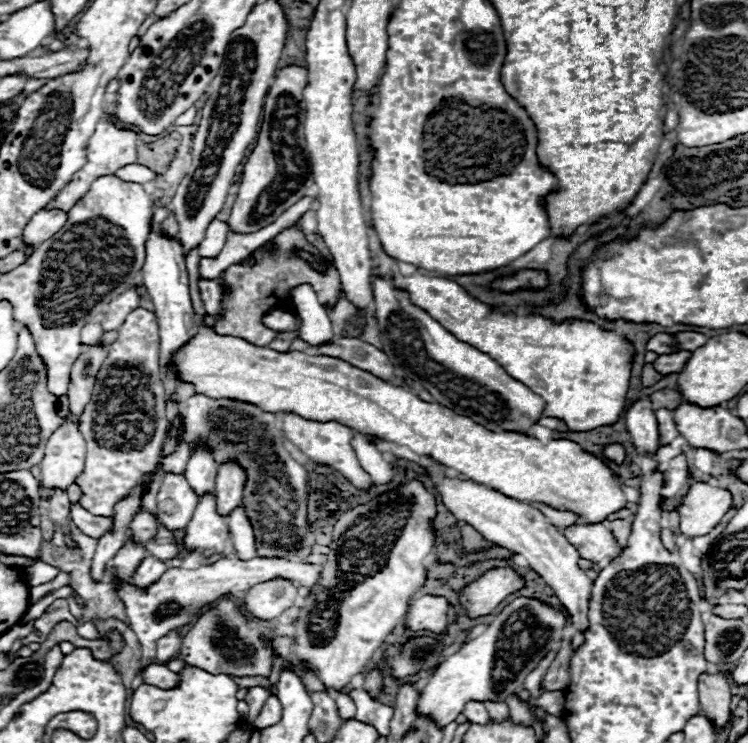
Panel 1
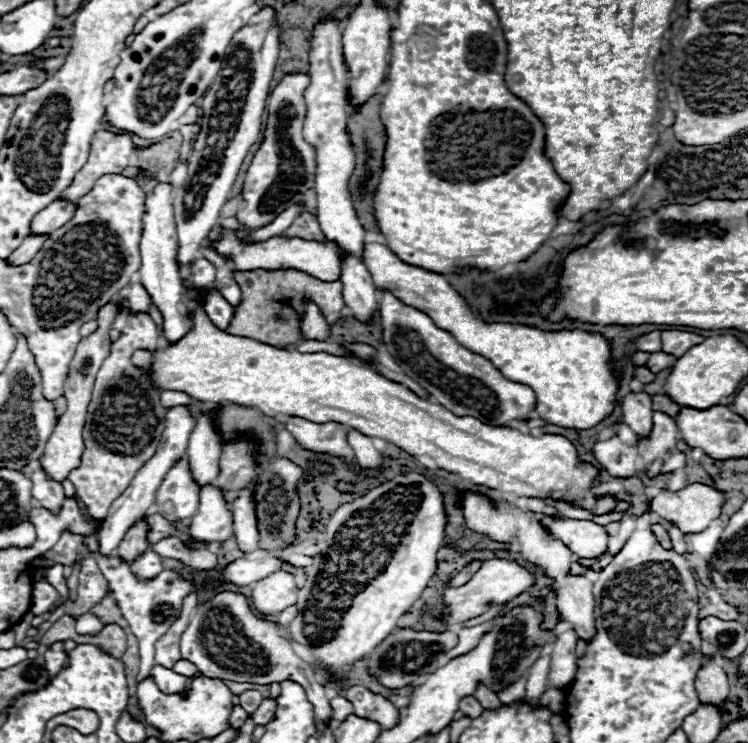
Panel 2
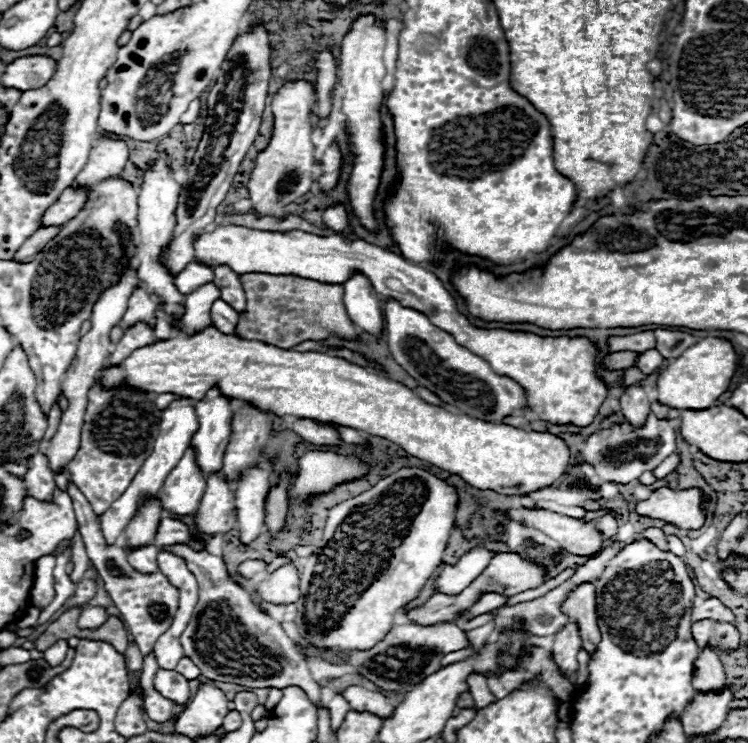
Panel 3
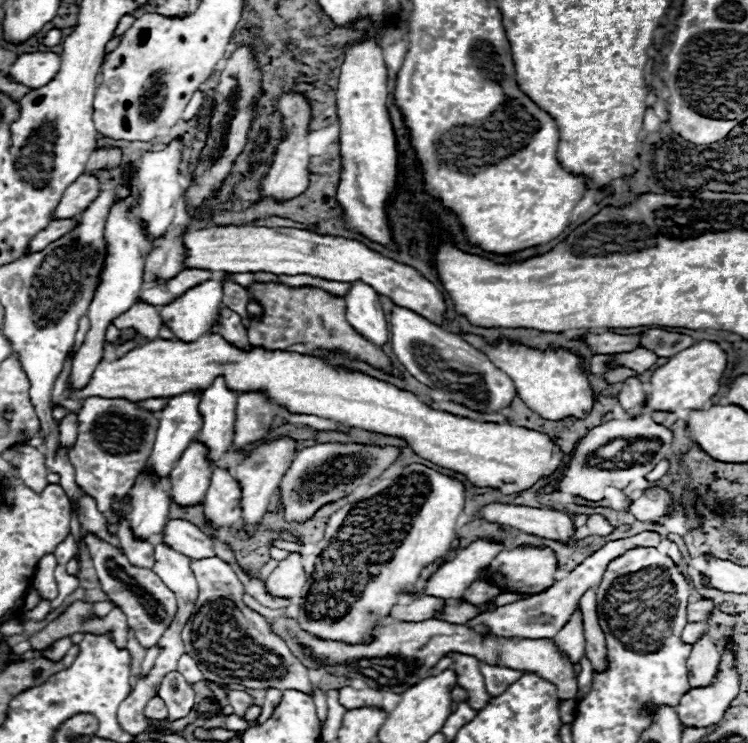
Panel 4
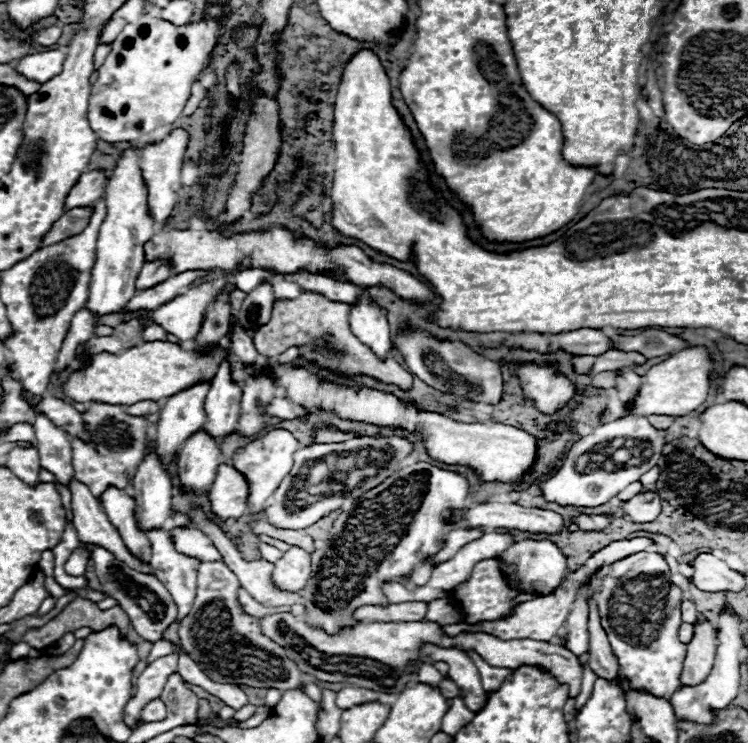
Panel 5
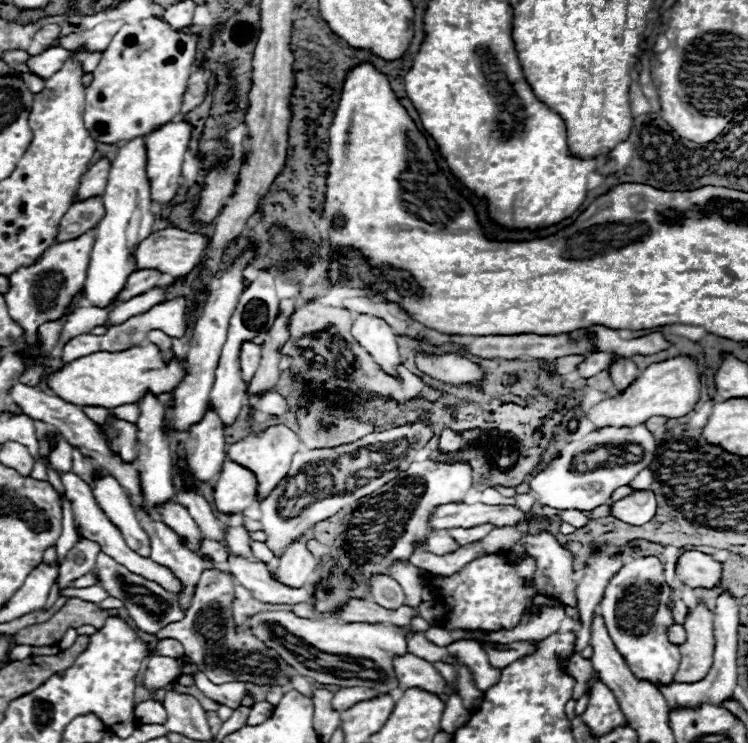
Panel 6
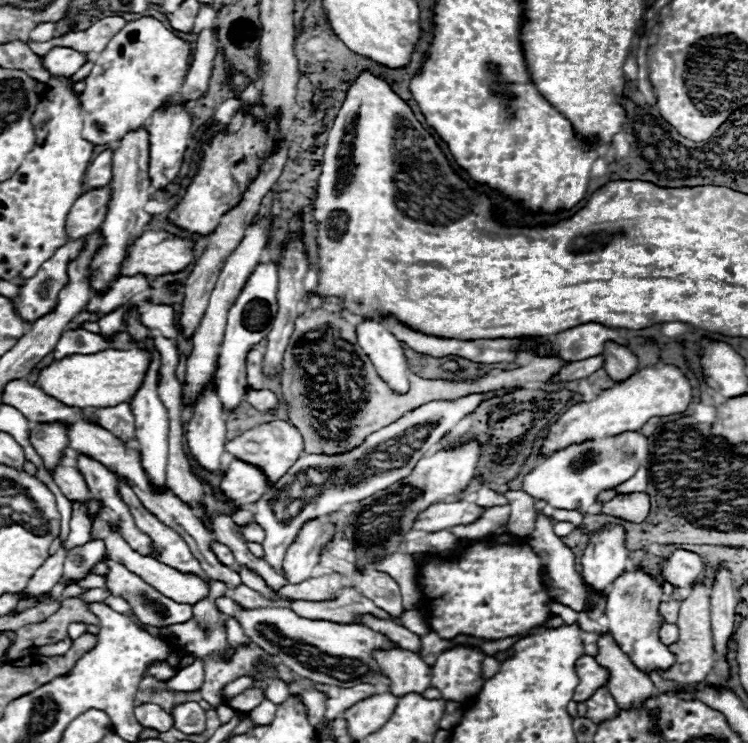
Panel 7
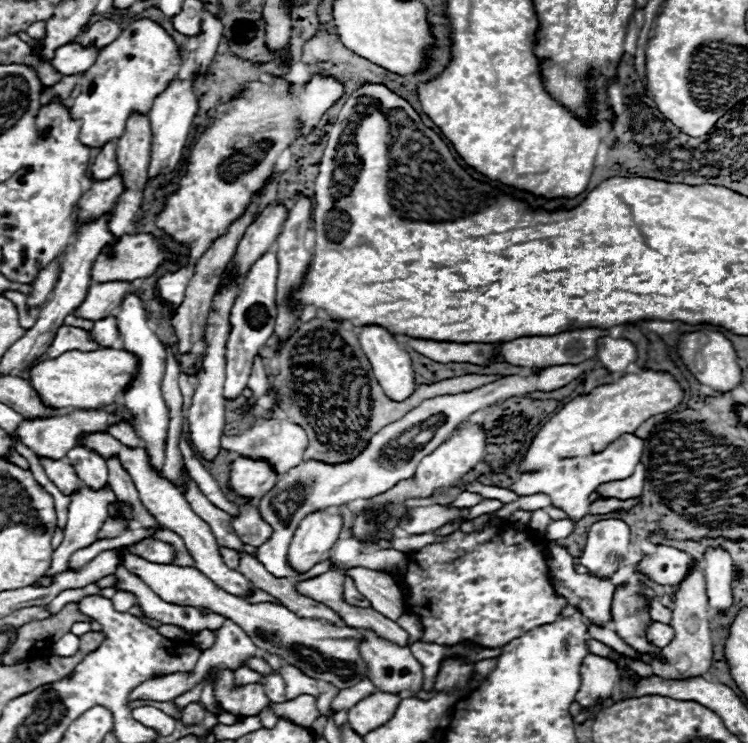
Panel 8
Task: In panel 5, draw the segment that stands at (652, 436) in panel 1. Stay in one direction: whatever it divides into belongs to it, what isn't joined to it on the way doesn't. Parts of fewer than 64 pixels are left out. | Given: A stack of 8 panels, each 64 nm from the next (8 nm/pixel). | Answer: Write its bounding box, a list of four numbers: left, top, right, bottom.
[616,368,642,402]

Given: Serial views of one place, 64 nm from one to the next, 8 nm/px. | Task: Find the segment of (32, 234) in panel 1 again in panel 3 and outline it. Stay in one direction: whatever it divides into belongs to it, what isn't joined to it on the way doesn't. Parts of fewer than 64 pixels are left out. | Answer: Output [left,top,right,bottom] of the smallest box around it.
[42,188,90,226]

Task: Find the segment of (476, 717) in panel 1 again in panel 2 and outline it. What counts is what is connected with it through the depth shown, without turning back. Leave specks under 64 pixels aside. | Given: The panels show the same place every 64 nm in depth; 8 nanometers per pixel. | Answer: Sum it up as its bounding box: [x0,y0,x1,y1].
[460,696,482,718]

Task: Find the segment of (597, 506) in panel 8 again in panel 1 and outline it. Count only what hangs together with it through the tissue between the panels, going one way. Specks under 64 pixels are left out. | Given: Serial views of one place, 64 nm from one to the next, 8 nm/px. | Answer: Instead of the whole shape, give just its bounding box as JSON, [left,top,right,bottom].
[660,482,732,538]

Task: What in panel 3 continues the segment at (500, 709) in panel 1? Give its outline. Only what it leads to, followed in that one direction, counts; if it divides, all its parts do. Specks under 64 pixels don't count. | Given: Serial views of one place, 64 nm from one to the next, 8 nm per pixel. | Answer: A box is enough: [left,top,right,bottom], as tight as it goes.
[466,674,496,710]

